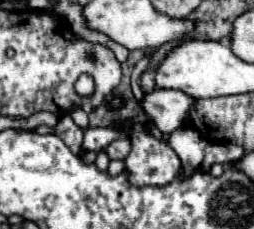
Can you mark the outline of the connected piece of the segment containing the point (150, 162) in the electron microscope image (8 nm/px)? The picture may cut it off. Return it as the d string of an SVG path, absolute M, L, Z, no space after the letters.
M139 124L133 126L131 144L133 148L129 156L123 160L131 186L167 186L171 180L175 180L181 162L169 144L159 142L151 134L143 132Z

